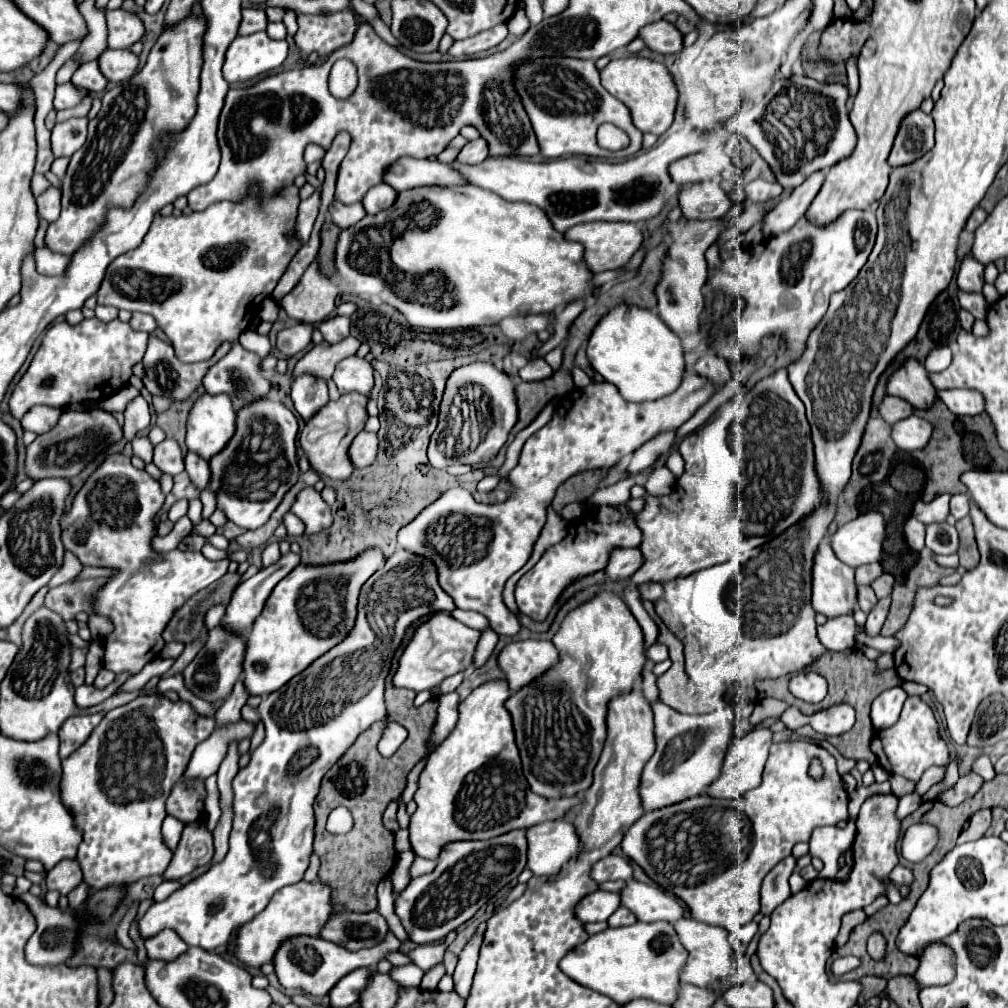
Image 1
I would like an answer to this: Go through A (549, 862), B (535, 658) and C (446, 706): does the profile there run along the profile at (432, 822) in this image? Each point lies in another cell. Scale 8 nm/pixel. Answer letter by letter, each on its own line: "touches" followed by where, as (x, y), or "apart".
A: touches (544, 821)
B: touches (509, 684)
C: touches (455, 725)

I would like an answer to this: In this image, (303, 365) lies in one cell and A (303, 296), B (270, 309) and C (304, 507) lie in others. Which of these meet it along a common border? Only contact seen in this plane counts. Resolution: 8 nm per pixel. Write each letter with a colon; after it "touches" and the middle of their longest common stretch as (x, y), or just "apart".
A: apart
B: apart
C: apart

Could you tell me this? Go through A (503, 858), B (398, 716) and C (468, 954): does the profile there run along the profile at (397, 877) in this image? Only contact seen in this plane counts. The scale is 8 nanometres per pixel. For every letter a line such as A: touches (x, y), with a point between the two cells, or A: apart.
A: touches (404, 887)
B: touches (394, 864)
C: apart

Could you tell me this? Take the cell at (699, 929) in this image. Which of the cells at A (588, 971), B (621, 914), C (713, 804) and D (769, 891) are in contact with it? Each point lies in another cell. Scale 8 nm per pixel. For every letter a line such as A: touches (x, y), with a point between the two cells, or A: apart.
A: touches (683, 947)
B: apart
C: touches (709, 924)
D: apart

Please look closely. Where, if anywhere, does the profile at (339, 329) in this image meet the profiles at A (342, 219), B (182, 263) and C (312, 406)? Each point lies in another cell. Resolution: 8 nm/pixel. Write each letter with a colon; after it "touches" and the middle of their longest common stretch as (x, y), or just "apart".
A: apart
B: apart
C: apart

